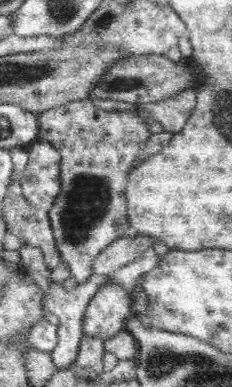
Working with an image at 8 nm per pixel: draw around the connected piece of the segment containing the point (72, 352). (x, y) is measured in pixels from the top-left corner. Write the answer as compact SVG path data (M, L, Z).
M93 274L92 276L90 276L90 278L88 278L88 282L84 282L84 284L78 284L78 286L74 287L73 289L70 289L68 291L68 289L64 289L64 287L60 284L57 284L56 282L52 282L50 280L50 296L45 296L45 291L44 291L44 298L43 298L43 302L42 302L42 305L43 305L43 310L48 314L48 313L52 313L56 316L58 316L59 318L59 325L57 326L57 335L58 335L58 343L57 343L57 346L56 346L56 349L52 352L52 359L54 360L54 365L57 367L57 371L64 371L66 369L69 368L70 364L72 363L76 363L77 362L77 358L78 358L78 352L80 352L80 342L83 338L83 328L82 328L82 320L84 318L84 314L86 312L86 309L87 309L87 306L88 306L88 303L90 302L90 300L92 300L92 297L99 291L99 288L108 280L110 280L110 275L108 274L100 274L100 275L96 275L96 274Z

